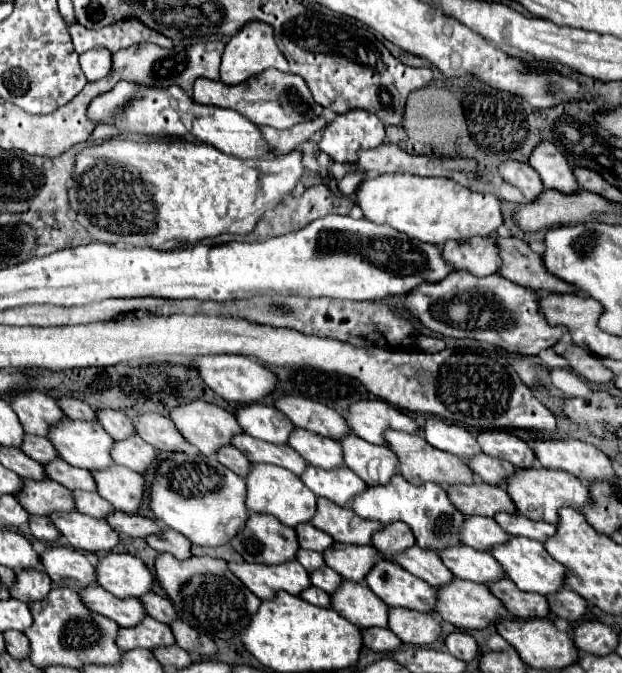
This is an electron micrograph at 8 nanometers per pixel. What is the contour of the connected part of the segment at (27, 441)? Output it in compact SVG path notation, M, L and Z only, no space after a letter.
M25 434L23 444L21 444L21 450L23 450L29 458L37 460L39 464L45 464L45 462L57 458L55 448L53 448L51 442L49 442L47 438L43 438L43 436L31 436L31 434Z

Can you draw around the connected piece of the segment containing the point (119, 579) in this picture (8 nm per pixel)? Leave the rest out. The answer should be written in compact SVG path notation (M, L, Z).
M109 552L99 556L95 570L97 584L117 598L141 598L143 594L151 592L153 576L133 554Z

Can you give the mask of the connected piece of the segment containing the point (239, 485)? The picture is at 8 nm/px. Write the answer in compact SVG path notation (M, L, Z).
M173 452L169 458L161 460L155 468L155 478L151 480L151 488L149 488L149 510L165 526L189 538L191 544L221 546L227 544L247 522L249 514L245 508L245 480L235 472L231 472L229 468L221 466L215 458L205 458L201 454L191 456L185 452Z

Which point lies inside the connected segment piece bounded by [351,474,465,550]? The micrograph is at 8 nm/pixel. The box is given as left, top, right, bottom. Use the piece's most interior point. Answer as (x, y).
(426, 509)

